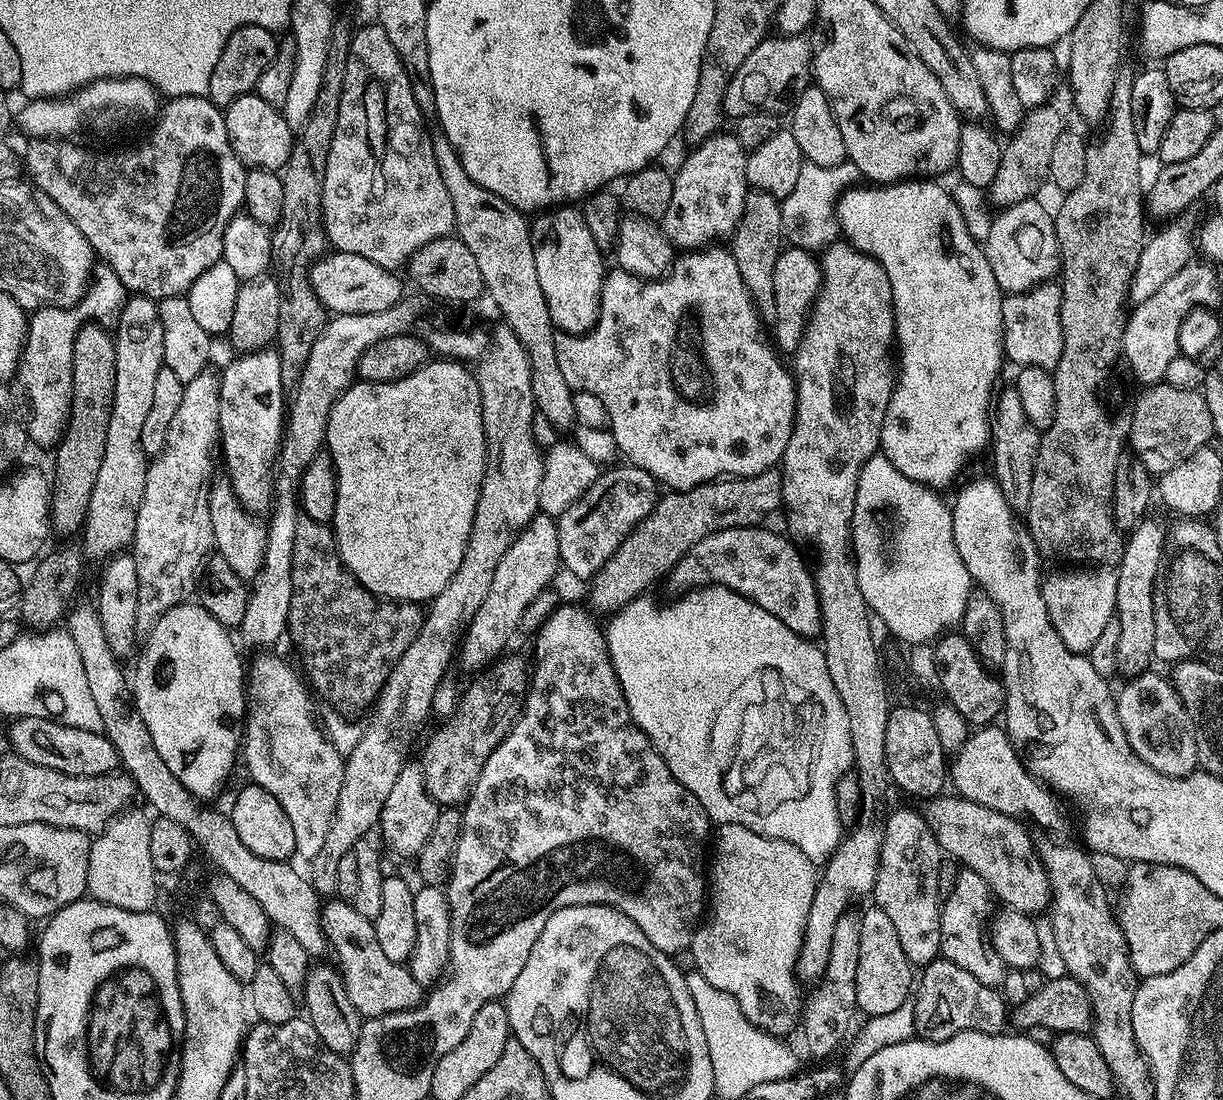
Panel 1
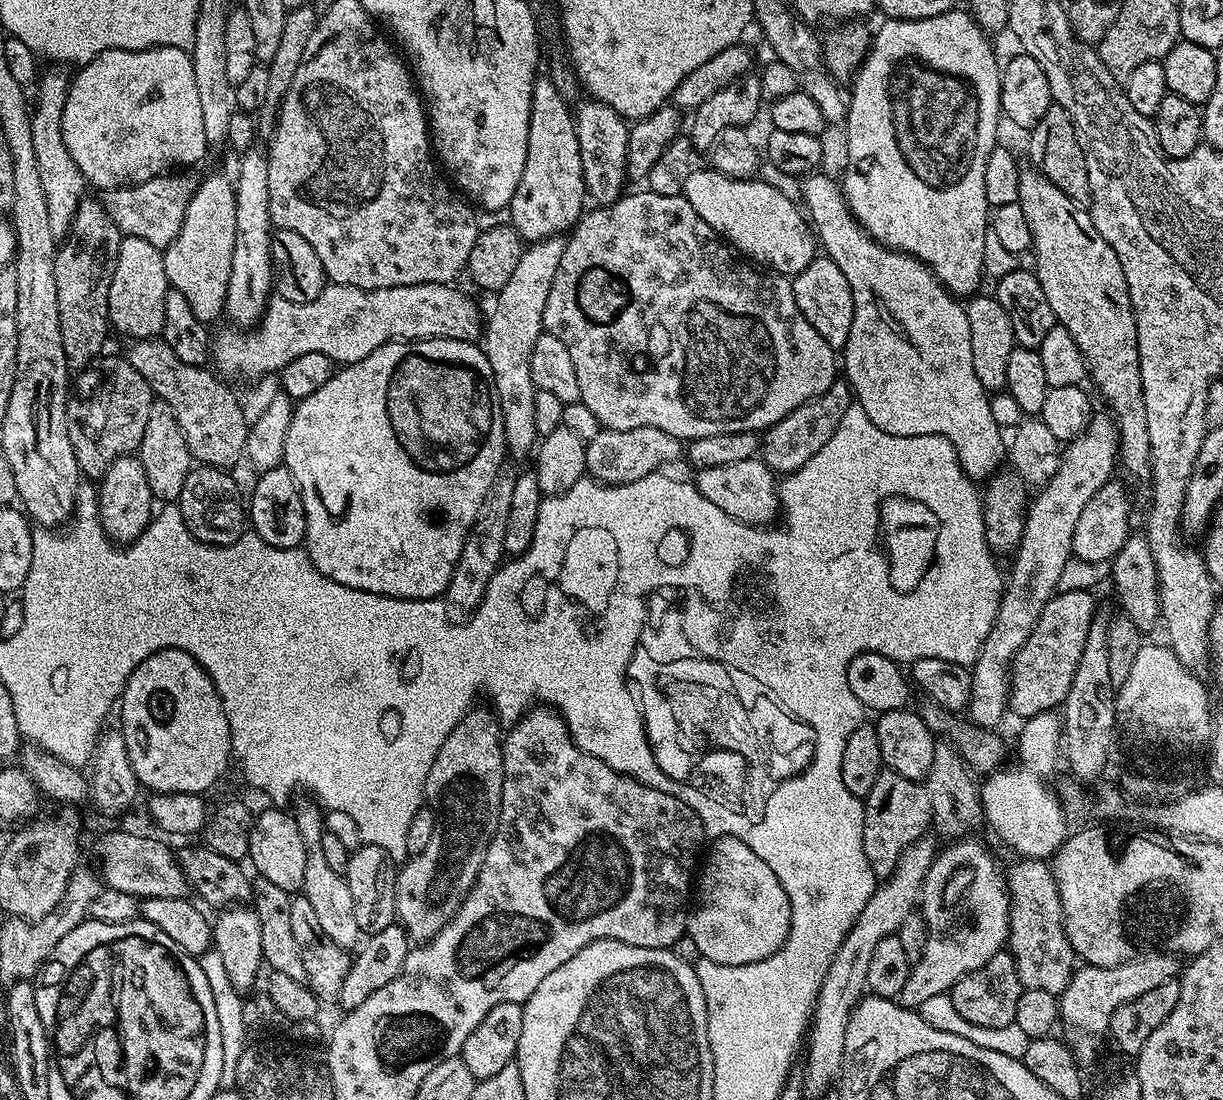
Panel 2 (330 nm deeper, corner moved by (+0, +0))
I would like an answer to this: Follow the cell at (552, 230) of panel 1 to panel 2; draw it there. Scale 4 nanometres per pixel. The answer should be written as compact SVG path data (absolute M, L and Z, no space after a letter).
M537 79L532 88L526 166L522 166L522 178L518 178L518 190L514 190L514 198L508 203L507 215L512 215L510 223L521 240L535 242L551 236L564 236L575 228L585 208L582 154L578 150L573 109L552 81Z

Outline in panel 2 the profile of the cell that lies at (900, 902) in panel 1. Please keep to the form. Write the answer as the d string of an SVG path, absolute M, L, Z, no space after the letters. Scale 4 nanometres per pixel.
M885 770L878 774L874 786L864 801L864 849L866 858L878 878L887 878L894 870L898 858L914 843L914 841L929 831L932 823L932 807L930 806L930 794L927 788L919 780L902 778L902 774L891 770Z

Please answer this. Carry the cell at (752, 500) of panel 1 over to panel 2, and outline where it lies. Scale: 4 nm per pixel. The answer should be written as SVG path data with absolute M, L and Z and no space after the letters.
M836 379L821 396L815 396L813 400L806 401L798 410L786 414L786 418L779 420L772 428L763 433L759 455L762 457L764 465L772 469L776 474L787 474L797 472L838 430L838 422L842 422L842 414L853 407L854 397L851 388L843 379Z

